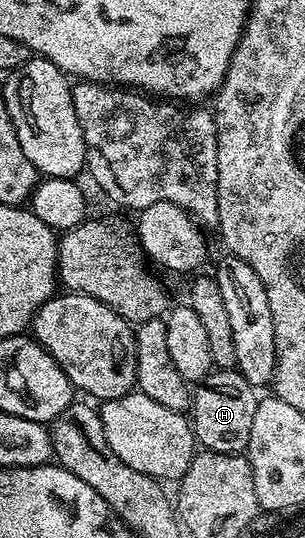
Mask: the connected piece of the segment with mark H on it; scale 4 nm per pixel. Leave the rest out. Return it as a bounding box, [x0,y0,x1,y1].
[189,369,261,454]

